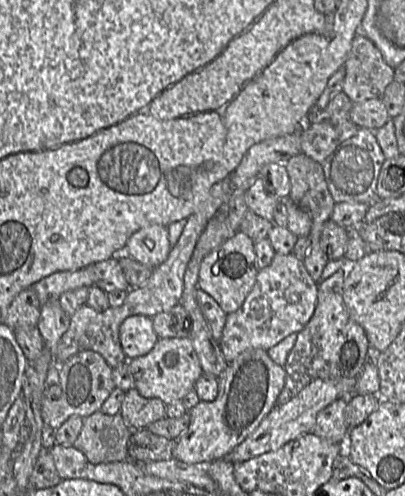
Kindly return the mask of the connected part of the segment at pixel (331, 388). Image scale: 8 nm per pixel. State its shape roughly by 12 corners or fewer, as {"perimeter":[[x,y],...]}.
{"perimeter":[[316,379],[277,404],[226,457],[234,464],[312,432],[357,379]]}

